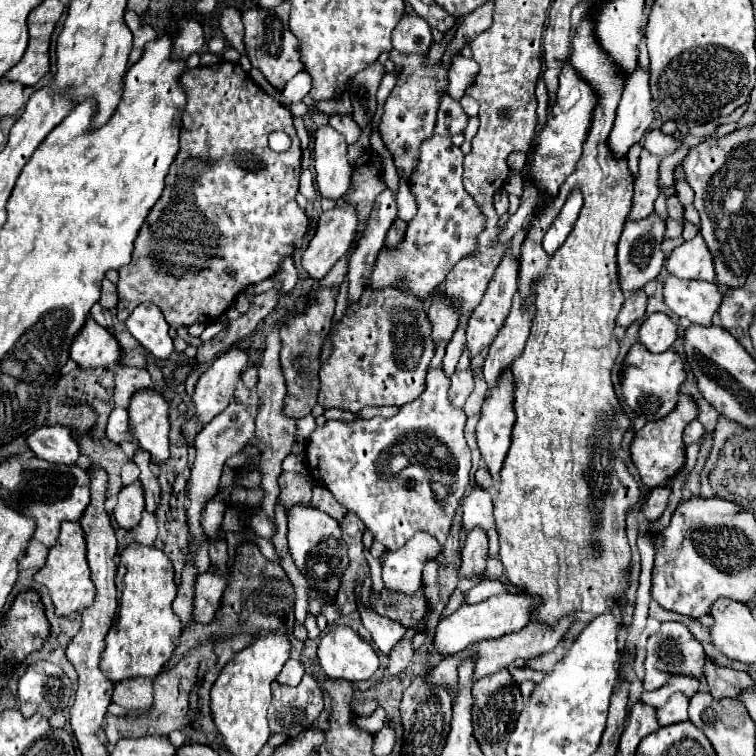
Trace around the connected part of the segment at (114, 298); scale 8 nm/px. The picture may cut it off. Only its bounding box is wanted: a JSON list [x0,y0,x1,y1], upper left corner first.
[98,280,118,310]

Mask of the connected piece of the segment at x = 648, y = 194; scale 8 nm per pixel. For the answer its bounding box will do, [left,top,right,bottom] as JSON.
[628,150,662,220]

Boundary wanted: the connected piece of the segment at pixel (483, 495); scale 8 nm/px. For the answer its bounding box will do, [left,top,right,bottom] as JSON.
[462,484,496,530]

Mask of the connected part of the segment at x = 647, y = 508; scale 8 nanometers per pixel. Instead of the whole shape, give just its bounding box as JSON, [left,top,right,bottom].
[640,488,670,520]

